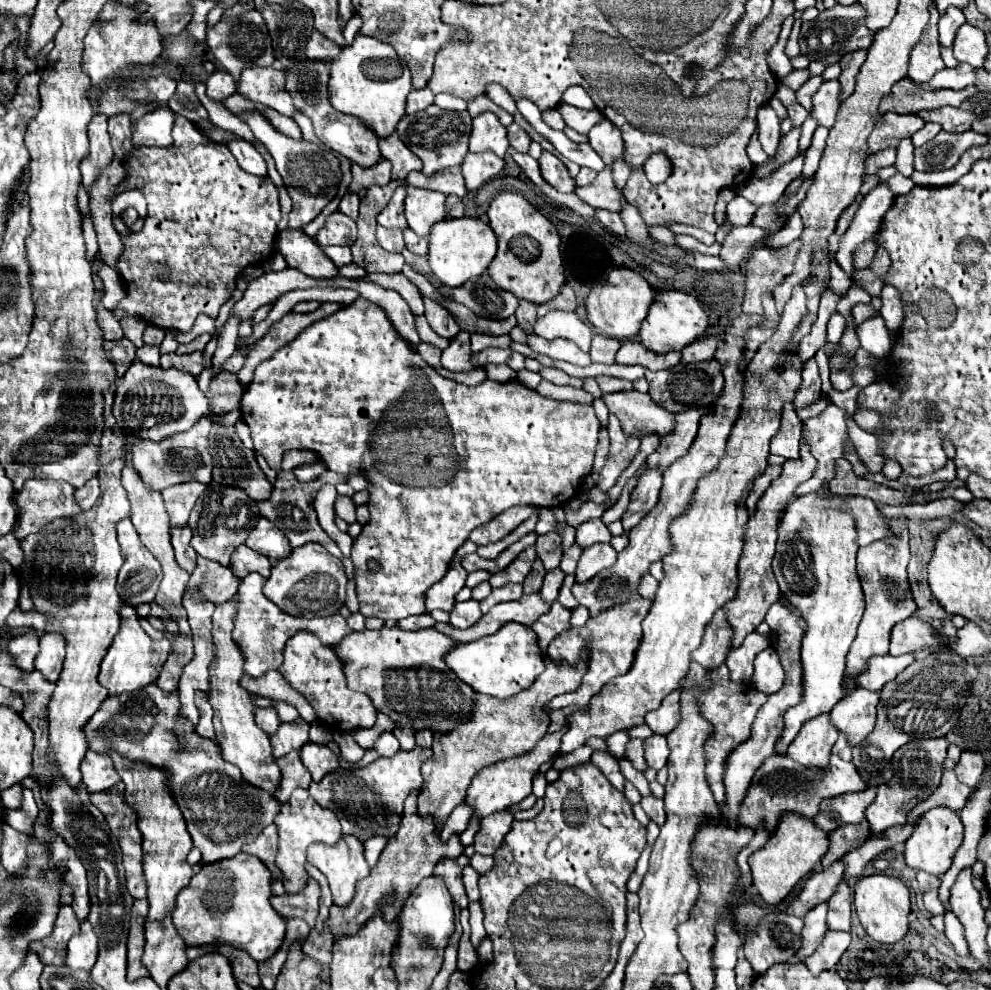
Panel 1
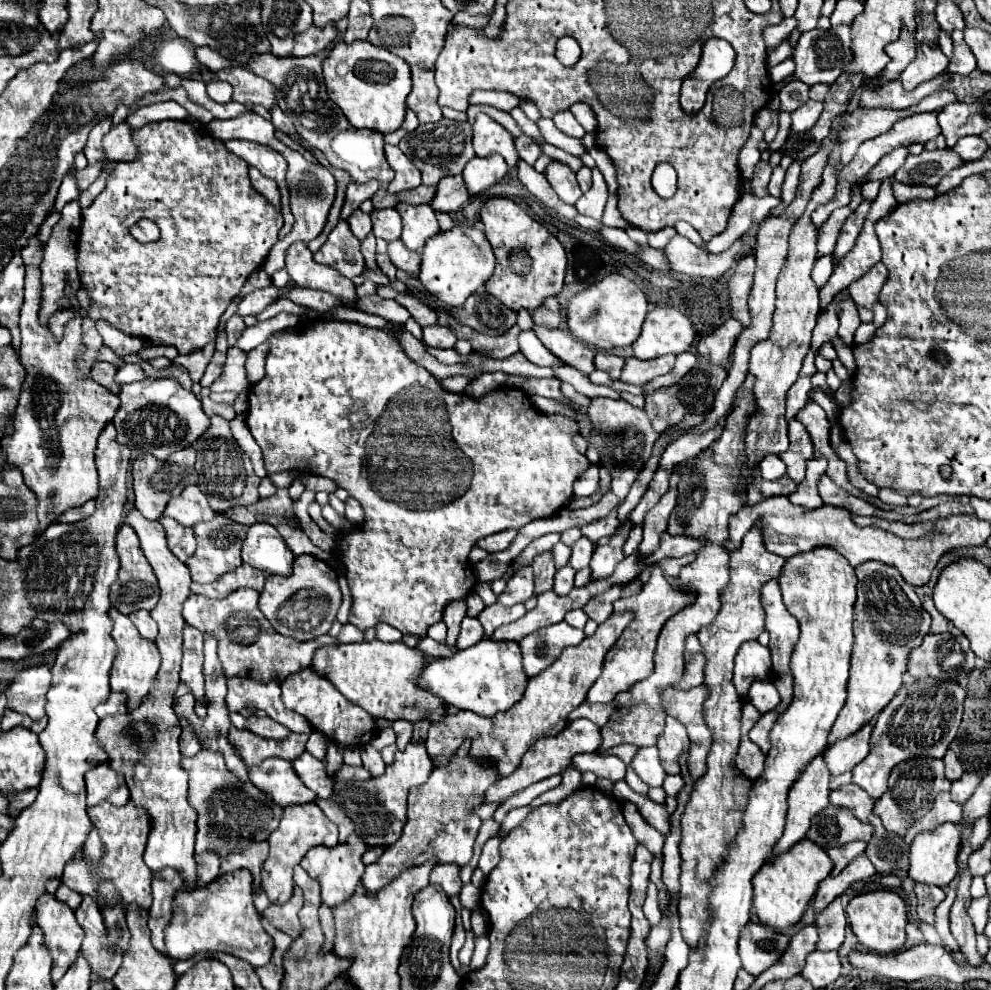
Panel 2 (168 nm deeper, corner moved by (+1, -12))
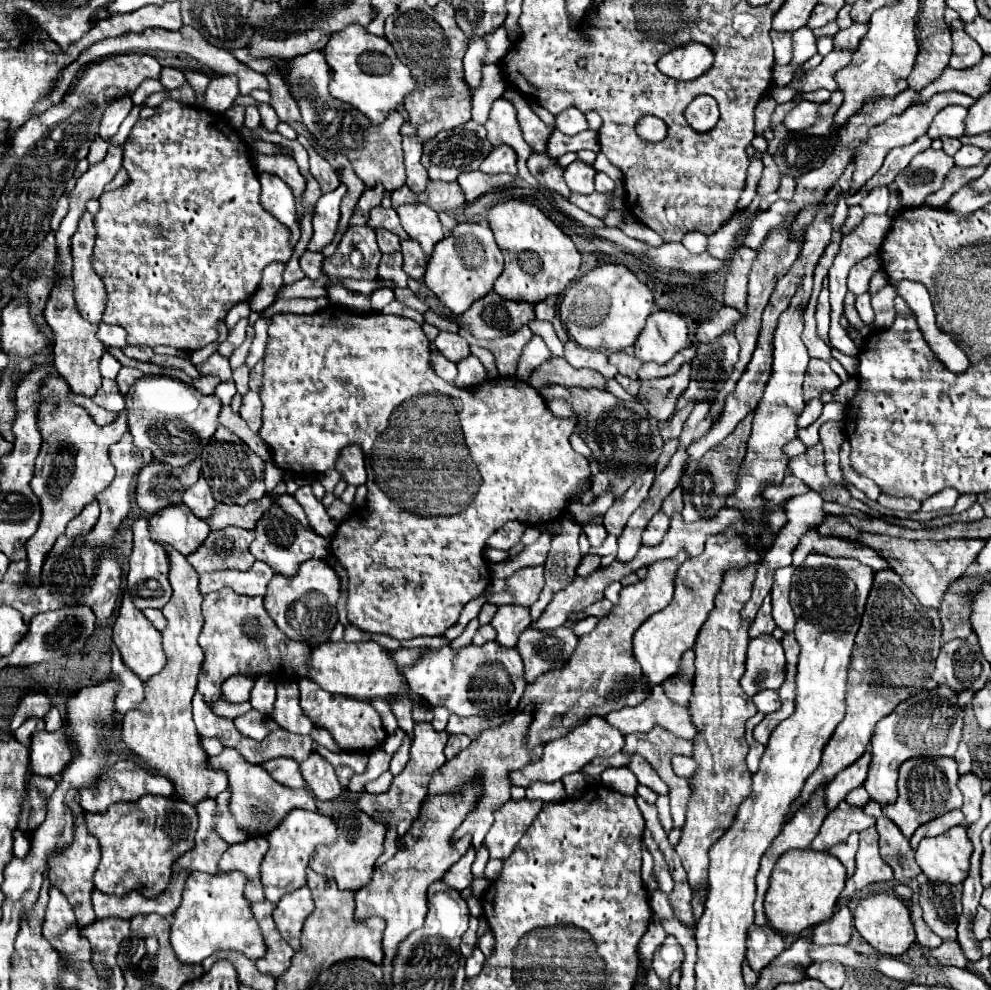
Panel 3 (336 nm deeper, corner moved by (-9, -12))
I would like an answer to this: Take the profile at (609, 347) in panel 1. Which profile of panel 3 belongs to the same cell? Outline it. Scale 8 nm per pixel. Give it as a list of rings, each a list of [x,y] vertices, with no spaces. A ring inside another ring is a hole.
[[[618,351],[618,353],[610,355],[610,361],[612,361],[612,365],[618,367],[618,373],[622,373],[630,379],[638,379],[638,369],[642,367],[642,361],[638,357],[624,353],[624,351]]]

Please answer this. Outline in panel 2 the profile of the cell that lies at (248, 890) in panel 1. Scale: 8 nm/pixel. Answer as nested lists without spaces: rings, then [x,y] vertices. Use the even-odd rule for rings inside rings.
[[[238,869],[234,873],[220,875],[218,879],[214,879],[206,887],[194,889],[194,893],[182,893],[182,889],[180,889],[174,895],[172,919],[168,921],[164,935],[166,935],[166,951],[176,961],[190,959],[192,955],[196,955],[200,951],[224,951],[224,953],[230,953],[238,959],[248,961],[252,967],[264,967],[272,959],[272,951],[274,951],[272,937],[266,935],[266,931],[262,929],[260,915],[254,909],[254,903],[252,903],[252,875],[246,869]]]

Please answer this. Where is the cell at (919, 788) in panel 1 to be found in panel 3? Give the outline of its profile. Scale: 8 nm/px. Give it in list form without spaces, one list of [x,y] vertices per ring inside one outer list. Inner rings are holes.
[[[914,757],[902,763],[900,777],[898,777],[898,799],[894,805],[882,807],[884,815],[890,817],[904,837],[912,837],[912,833],[922,825],[928,823],[952,809],[962,807],[962,793],[958,789],[958,771],[956,761],[950,757]]]

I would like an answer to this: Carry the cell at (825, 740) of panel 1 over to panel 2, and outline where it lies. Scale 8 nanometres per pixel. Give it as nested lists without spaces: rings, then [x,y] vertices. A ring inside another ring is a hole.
[[[818,755],[818,757],[814,757],[814,759],[810,761],[810,765],[806,767],[806,771],[800,775],[800,779],[792,785],[792,789],[790,789],[790,793],[788,793],[788,815],[786,815],[784,835],[782,835],[782,837],[778,839],[778,843],[774,845],[770,857],[776,857],[776,855],[784,853],[784,851],[790,849],[794,843],[798,843],[800,839],[806,837],[806,831],[810,829],[812,817],[814,817],[818,811],[826,809],[828,803],[830,803],[830,801],[828,801],[828,795],[830,795],[828,783],[830,783],[830,773],[828,773],[828,769],[826,769],[826,763],[824,763],[822,755]]]

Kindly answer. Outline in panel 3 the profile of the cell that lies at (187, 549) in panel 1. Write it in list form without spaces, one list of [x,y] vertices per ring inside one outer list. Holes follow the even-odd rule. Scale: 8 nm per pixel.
[[[182,503],[152,515],[150,533],[154,541],[166,541],[182,555],[190,555],[204,543],[210,527]]]

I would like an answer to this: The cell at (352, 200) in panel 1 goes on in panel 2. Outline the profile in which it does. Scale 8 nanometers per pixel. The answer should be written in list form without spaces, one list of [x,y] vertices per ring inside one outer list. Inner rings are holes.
[[[358,209],[358,211],[354,211],[354,213],[348,217],[348,223],[350,223],[352,233],[354,233],[354,235],[356,235],[360,241],[364,241],[364,237],[368,237],[368,233],[372,231],[370,215],[362,213],[360,209]]]

